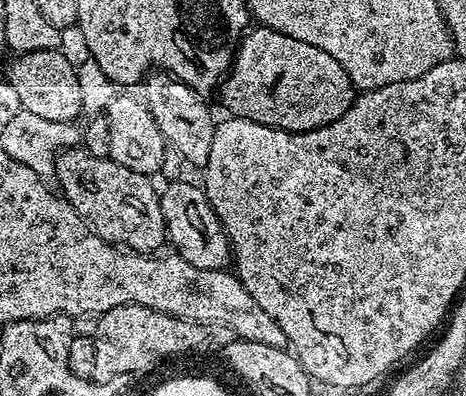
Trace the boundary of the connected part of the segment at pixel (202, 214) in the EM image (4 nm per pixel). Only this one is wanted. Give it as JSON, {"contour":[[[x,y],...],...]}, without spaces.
{"contour":[[[184,180],[170,181],[160,191],[161,207],[163,208],[163,224],[168,245],[174,246],[176,257],[187,260],[194,268],[208,270],[224,270],[231,262],[229,237],[223,224],[211,208],[204,189],[193,182]]]}

